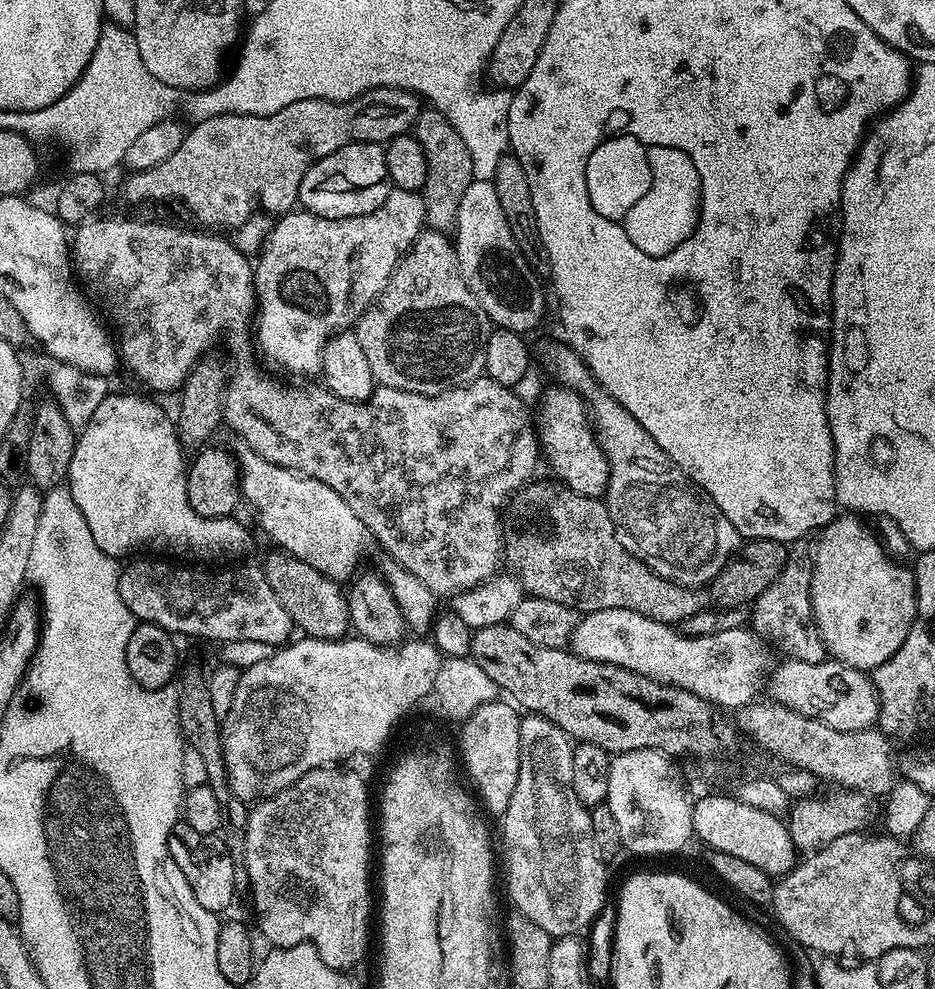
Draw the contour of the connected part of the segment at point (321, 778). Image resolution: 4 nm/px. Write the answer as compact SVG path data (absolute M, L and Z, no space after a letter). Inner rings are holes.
M325 766L323 768L312 768L302 778L298 778L298 782L294 782L288 788L283 788L274 796L261 799L259 802L251 805L248 813L248 821L246 822L246 834L244 835L244 846L242 855L244 855L244 864L242 860L242 872L248 875L248 884L252 887L252 908L256 911L256 922L260 926L260 932L269 940L272 948L289 948L290 946L298 946L299 944L312 944L314 950L318 950L318 954L322 958L322 962L326 962L326 966L337 970L352 970L356 963L364 956L364 951L368 948L368 847L374 844L374 828L368 825L368 788L364 785L364 780L356 772L347 772L344 766Z

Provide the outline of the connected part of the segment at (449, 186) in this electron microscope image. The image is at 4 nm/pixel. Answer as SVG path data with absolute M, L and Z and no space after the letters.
M435 106L421 107L414 125L414 135L426 154L426 182L422 195L427 227L434 232L455 233L458 206L462 206L466 186L470 186L474 179L470 150L466 150L466 142L462 142L458 130L450 126L448 119Z

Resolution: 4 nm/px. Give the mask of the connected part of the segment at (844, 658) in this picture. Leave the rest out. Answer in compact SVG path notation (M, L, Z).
M840 514L823 525L816 552L811 553L810 602L814 625L820 632L827 655L851 668L871 670L889 660L898 646L906 642L906 634L910 634L910 626L916 617L916 579L911 567L895 564L884 553L883 546L860 519L856 514Z

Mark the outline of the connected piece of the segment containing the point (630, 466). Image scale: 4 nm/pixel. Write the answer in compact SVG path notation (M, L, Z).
M559 343L549 350L548 364L556 375L555 383L579 392L590 409L592 426L610 466L606 503L617 532L639 553L648 569L663 580L671 580L673 584L680 584L683 588L697 590L711 585L729 560L737 555L742 544L740 531L730 522L730 518L726 518L726 514L722 514L722 510L718 510L714 501L704 495L693 484L692 479L664 453L662 446L658 446L658 442L650 438L638 418L634 418L634 414L630 414L626 406L619 404L613 396L598 387L592 371L585 366L581 356L573 348L569 348L567 343Z

